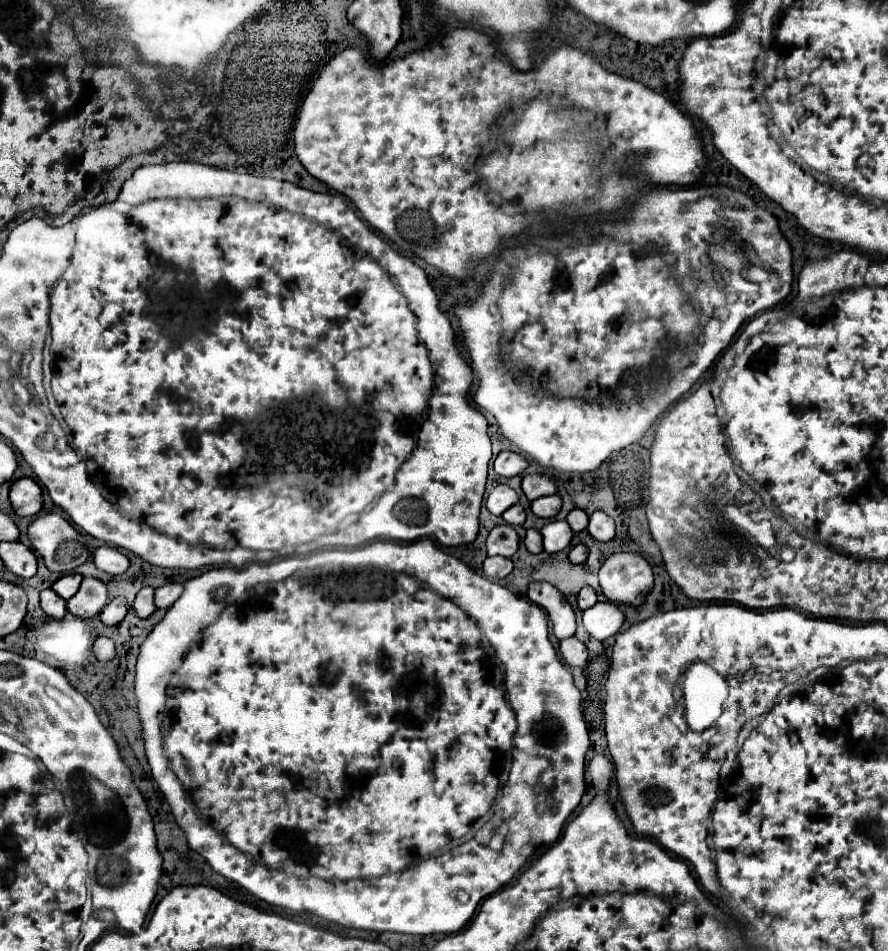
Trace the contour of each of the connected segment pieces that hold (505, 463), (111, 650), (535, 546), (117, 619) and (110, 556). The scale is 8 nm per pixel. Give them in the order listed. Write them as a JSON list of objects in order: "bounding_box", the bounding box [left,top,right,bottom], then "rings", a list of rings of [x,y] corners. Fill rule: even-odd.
[{"bounding_box":[493,451,527,477],"rings":[[[501,451],[493,463],[495,467],[495,473],[501,475],[501,477],[515,477],[519,473],[525,471],[527,467],[527,461],[523,455],[519,453],[513,453],[513,451]]]},{"bounding_box":[93,637,115,661],"rings":[[[97,637],[93,645],[93,653],[99,661],[111,661],[115,657],[115,643],[109,637]]]},{"bounding_box":[523,529,543,553],"rings":[[[527,529],[527,535],[525,535],[523,543],[531,553],[541,553],[543,551],[543,537],[537,529]]]},{"bounding_box":[101,597,127,625],"rings":[[[115,597],[111,603],[105,605],[105,609],[101,611],[101,621],[105,625],[117,625],[123,621],[123,617],[127,615],[127,603],[123,597]]]},{"bounding_box":[93,547,129,577],"rings":[[[99,547],[95,549],[95,557],[93,557],[97,569],[105,571],[107,575],[115,577],[115,575],[123,575],[129,569],[129,559],[125,553],[121,553],[115,547]]]}]

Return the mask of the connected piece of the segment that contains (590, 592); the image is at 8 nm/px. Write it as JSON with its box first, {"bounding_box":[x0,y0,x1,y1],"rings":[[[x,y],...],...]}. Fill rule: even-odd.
{"bounding_box":[577,587,597,611],"rings":[[[583,587],[583,589],[579,591],[579,595],[577,595],[577,603],[579,603],[579,609],[581,609],[581,611],[593,607],[593,605],[597,603],[597,593],[595,593],[595,589],[593,589],[593,587]]]}

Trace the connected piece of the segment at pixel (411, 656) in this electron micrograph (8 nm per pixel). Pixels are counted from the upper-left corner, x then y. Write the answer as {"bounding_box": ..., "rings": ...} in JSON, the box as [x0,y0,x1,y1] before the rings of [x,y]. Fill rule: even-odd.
{"bounding_box":[135,539,589,935],"rings":[[[419,539],[419,541],[407,543],[407,545],[395,543],[395,541],[373,541],[369,545],[371,545],[371,551],[367,551],[367,545],[359,547],[357,551],[355,549],[329,549],[329,551],[319,551],[319,553],[305,555],[305,557],[285,557],[285,559],[277,559],[277,561],[261,563],[261,565],[251,563],[243,569],[209,569],[207,573],[189,579],[185,583],[183,595],[167,609],[165,617],[153,627],[153,631],[147,635],[147,639],[143,641],[143,645],[139,649],[137,675],[135,675],[135,695],[137,695],[141,725],[143,725],[145,752],[152,777],[157,781],[159,789],[163,791],[165,799],[169,801],[171,811],[175,815],[175,821],[185,831],[189,847],[199,847],[199,819],[205,817],[233,847],[237,847],[239,851],[255,857],[257,861],[261,861],[265,865],[271,865],[271,867],[277,865],[275,863],[277,857],[273,855],[271,849],[275,847],[273,841],[275,841],[275,833],[279,829],[299,829],[305,833],[305,841],[309,841],[311,845],[321,849],[321,855],[327,857],[325,861],[295,863],[295,873],[291,873],[291,875],[287,875],[285,871],[275,871],[271,867],[263,867],[261,863],[255,863],[249,877],[253,875],[253,881],[259,881],[257,889],[259,889],[259,895],[265,897],[263,901],[267,901],[271,905],[287,907],[291,911],[307,911],[307,913],[313,913],[313,915],[323,917],[327,921],[333,921],[333,923],[339,923],[345,927],[355,927],[355,929],[379,933],[386,931],[411,933],[411,935],[455,933],[473,917],[481,899],[485,899],[487,895],[505,887],[517,875],[517,871],[529,859],[533,859],[533,855],[537,853],[539,847],[547,847],[547,845],[555,843],[555,839],[559,839],[565,819],[579,805],[579,801],[585,793],[583,767],[585,767],[585,753],[589,749],[587,725],[585,725],[585,719],[581,713],[581,693],[573,685],[571,671],[561,663],[553,645],[549,643],[547,633],[545,633],[545,627],[547,627],[545,613],[535,603],[521,599],[521,597],[513,595],[509,589],[477,575],[463,561],[443,553],[431,539]],[[315,567],[377,567],[377,569],[393,571],[393,573],[381,573],[379,571],[377,575],[371,575],[371,577],[365,575],[363,577],[363,585],[367,583],[367,587],[369,587],[367,589],[369,591],[367,601],[361,601],[361,603],[349,601],[343,605],[333,605],[333,603],[325,601],[325,597],[319,591],[315,591],[313,587],[309,587],[301,579],[297,579],[297,577],[287,579],[287,575],[295,575],[295,571],[305,571],[305,569],[315,569]],[[257,583],[273,583],[273,585],[257,587],[249,599],[245,599],[243,603],[231,605],[235,599],[239,599],[247,589],[255,587]],[[199,631],[203,631],[203,639],[199,645],[191,647],[191,643],[195,643],[195,639],[199,639]],[[511,743],[513,743],[513,767],[509,773],[509,781],[502,787],[502,796],[497,801],[497,807],[493,807],[495,809],[494,814],[502,814],[504,821],[512,818],[512,821],[507,823],[509,825],[509,843],[499,853],[487,855],[487,865],[481,865],[479,855],[461,856],[461,847],[451,849],[439,857],[431,857],[441,847],[445,847],[451,839],[463,837],[469,831],[469,827],[473,825],[473,821],[483,817],[491,809],[491,805],[497,797],[497,791],[499,791],[497,775],[511,761],[511,757],[509,757]],[[407,857],[419,857],[421,863],[407,867]]]}

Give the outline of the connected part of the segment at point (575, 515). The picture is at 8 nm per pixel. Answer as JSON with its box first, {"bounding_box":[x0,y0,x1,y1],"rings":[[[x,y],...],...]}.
{"bounding_box":[567,509,589,533],"rings":[[[573,509],[573,511],[567,515],[567,523],[571,525],[571,529],[573,529],[575,533],[583,531],[583,529],[587,527],[587,521],[589,521],[589,517],[587,517],[587,513],[585,513],[583,509]]]}

